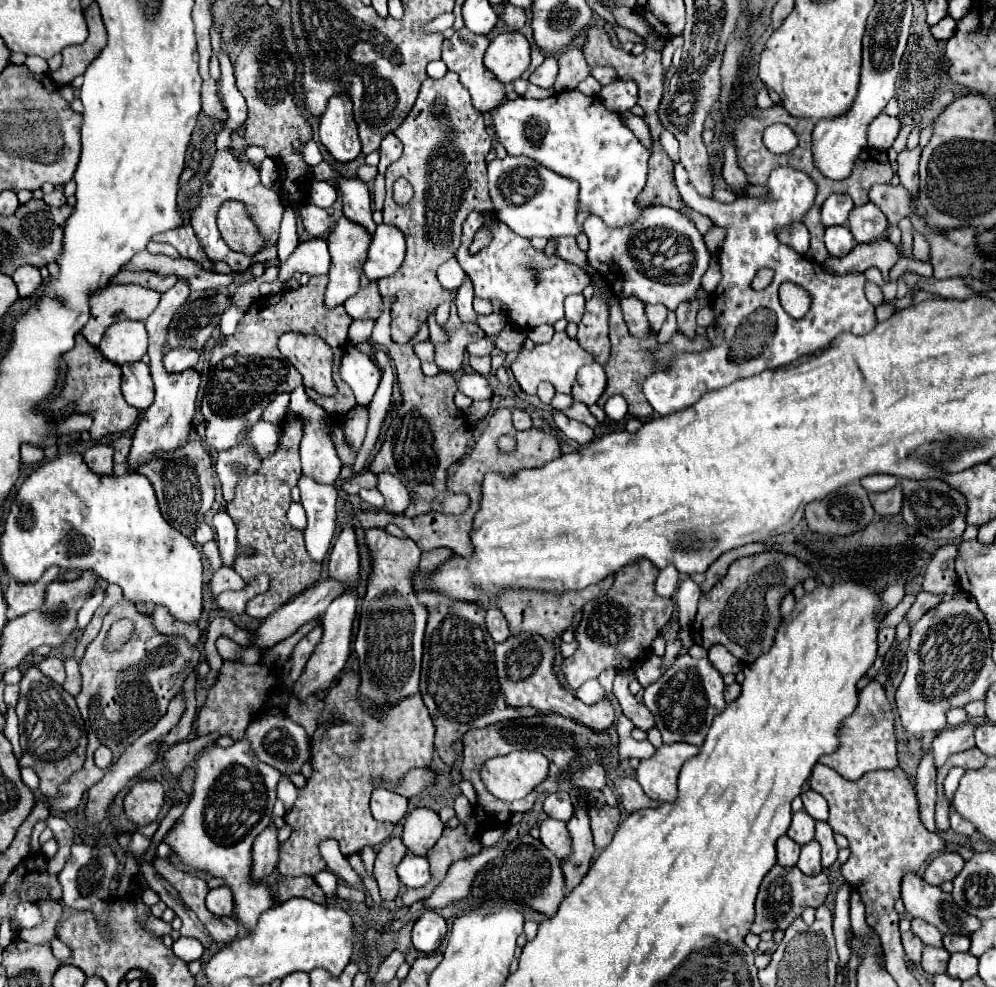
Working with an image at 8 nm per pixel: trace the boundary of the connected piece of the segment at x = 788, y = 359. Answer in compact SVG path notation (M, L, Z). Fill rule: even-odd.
M676 163L674 181L680 197L690 209L710 217L714 225L724 225L728 229L724 245L718 253L722 285L718 285L712 295L712 309L716 321L726 331L726 339L722 345L708 351L678 355L672 367L656 371L646 379L644 395L658 415L672 415L680 409L692 407L708 391L722 389L738 379L758 375L766 369L784 367L802 355L812 355L828 347L840 333L850 331L854 335L864 335L874 329L874 305L864 295L866 277L862 273L844 277L824 273L820 263L806 259L788 245L782 245L776 237L776 227L802 221L814 203L816 185L806 173L792 167L778 167L768 179L768 199L738 197L732 203L718 203L698 195L690 185L688 171L684 171L680 163ZM762 267L774 269L776 275L766 289L754 291L750 281ZM784 281L802 285L812 295L812 307L804 319L794 321L782 309L778 301L778 287Z

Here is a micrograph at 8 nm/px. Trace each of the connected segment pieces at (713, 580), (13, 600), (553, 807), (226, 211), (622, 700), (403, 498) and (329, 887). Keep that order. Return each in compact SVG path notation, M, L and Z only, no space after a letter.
M752 543L752 545L744 545L744 547L738 547L738 549L732 549L732 551L728 551L728 553L720 555L720 559L716 559L716 563L712 563L712 567L708 567L708 571L706 571L706 579L704 579L704 583L700 585L702 593L708 593L708 591L724 577L724 573L728 571L728 567L730 567L732 561L736 561L736 559L740 559L740 557L746 557L746 555L762 553L762 551L768 551L768 549L770 549L770 551L772 551L772 549L780 551L778 547L768 547L768 545L762 545L762 543Z
M52 567L50 571L46 571L40 581L32 583L32 585L20 585L16 581L10 581L10 585L6 587L6 603L8 603L8 621L16 619L18 615L26 615L32 609L38 609L46 597L46 587L58 577L60 569Z
M558 791L556 795L548 795L544 799L544 807L542 809L544 809L544 813L548 817L558 819L558 821L568 821L570 815L574 813L574 807L570 803L568 793L562 793L562 791Z
M224 203L220 207L218 229L232 251L254 255L262 245L256 226L252 219L248 219L248 213L242 203Z
M618 673L616 679L614 679L614 695L622 707L622 713L636 725L640 727L642 731L648 731L654 727L654 717L652 713L648 711L648 707L644 703L638 703L636 697L630 693L628 685L630 685L630 679L634 679L634 675L624 675L624 673Z
M378 473L378 491L384 495L386 505L384 509L390 513L404 513L404 509L410 503L410 495L406 491L406 487L392 475L392 473Z
M322 871L322 873L318 873L314 879L316 879L316 883L320 885L320 889L324 889L326 897L334 897L334 893L336 893L336 885L338 885L338 879L336 879L330 871Z

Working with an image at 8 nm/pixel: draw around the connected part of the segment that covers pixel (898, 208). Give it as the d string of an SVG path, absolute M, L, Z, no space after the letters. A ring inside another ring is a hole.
M874 185L870 191L870 201L886 215L890 225L898 225L902 217L910 217L910 191L900 185Z

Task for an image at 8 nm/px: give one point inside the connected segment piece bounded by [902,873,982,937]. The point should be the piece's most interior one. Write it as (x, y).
(930, 903)

